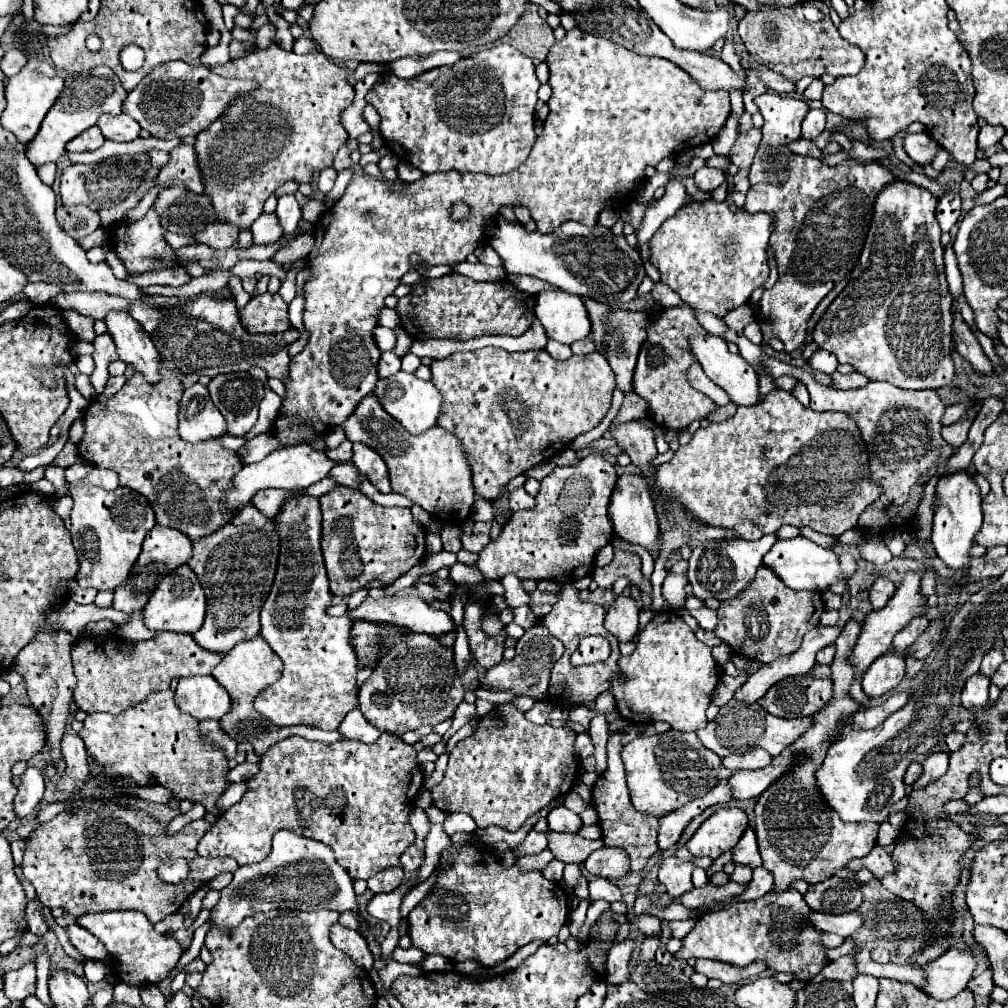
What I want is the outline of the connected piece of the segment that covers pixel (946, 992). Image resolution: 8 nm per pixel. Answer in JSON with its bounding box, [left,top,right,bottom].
[922,948,976,1000]

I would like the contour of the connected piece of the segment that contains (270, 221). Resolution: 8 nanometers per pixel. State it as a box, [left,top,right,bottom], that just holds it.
[252,212,284,244]

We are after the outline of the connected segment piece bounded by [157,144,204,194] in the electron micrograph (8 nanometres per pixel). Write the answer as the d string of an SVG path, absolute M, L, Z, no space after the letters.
M180 144L170 152L168 164L160 170L157 176L158 186L165 186L170 180L180 180L188 190L196 193L204 193L200 168L196 162L196 152L192 146Z

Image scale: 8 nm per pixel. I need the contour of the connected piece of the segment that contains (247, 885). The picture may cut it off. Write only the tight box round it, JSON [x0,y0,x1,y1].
[208,830,386,974]

